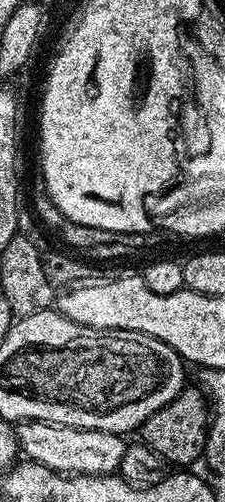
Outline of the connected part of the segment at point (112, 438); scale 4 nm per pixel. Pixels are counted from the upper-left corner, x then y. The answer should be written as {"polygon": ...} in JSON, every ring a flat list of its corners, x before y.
{"polygon":[[23,421,16,426,17,448,28,460,39,463,56,473,103,477,120,470,125,454,126,438,119,433,76,429,66,425,52,425,46,421]]}

